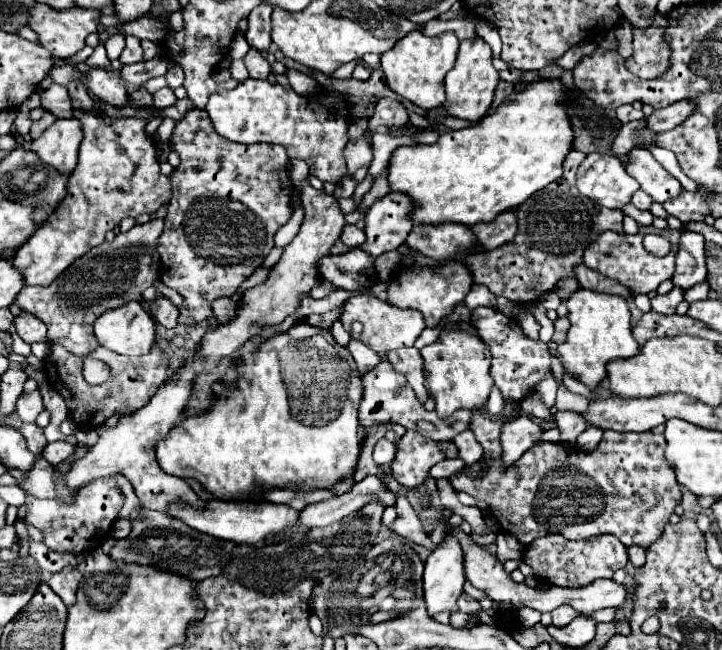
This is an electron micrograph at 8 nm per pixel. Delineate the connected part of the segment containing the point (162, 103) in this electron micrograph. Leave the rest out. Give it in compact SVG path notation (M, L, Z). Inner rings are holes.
M164 87L164 89L156 91L156 93L152 93L152 99L154 99L154 107L156 107L156 109L170 107L170 105L174 105L174 101L176 101L174 91L168 89L168 87Z

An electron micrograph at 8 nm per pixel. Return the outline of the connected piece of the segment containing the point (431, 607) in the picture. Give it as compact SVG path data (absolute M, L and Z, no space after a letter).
M450 537L446 539L448 541L440 543L426 559L424 601L430 617L442 611L452 611L466 581L460 545Z

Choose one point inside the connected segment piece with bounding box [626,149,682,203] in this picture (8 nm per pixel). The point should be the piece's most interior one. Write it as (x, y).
(653, 178)

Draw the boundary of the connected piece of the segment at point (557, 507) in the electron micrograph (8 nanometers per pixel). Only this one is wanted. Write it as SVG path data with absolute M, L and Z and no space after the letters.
M474 413L470 427L476 441L482 445L484 455L482 461L486 463L486 473L472 479L464 475L464 469L450 477L450 483L456 491L464 491L474 499L486 499L492 517L500 523L504 531L516 535L522 545L532 543L536 537L544 537L548 533L562 533L568 539L586 539L590 535L612 533L616 535L626 547L632 543L648 549L668 525L674 507L680 503L682 491L676 483L676 475L664 457L666 439L662 435L648 433L616 433L604 431L602 441L590 453L580 451L576 447L564 443L536 443L530 447L514 465L500 469L500 433L506 421L492 413Z

